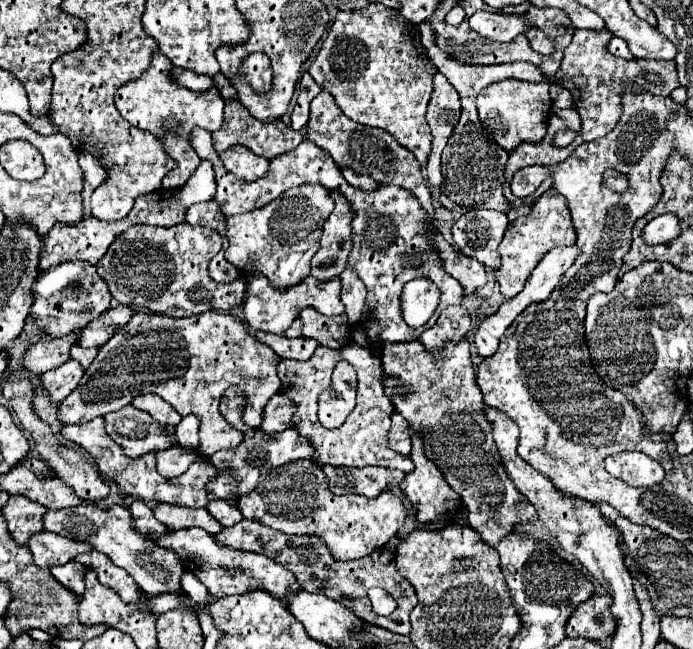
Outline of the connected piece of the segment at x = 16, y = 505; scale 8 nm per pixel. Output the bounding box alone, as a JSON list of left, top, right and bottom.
[1,496,47,544]

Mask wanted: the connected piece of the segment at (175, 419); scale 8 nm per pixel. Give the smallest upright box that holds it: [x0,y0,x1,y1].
[133,394,181,426]

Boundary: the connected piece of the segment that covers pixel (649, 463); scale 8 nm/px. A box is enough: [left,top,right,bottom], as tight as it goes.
[605,452,663,486]

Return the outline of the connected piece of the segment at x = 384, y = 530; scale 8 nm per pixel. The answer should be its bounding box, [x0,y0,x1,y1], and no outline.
[239,460,409,560]

